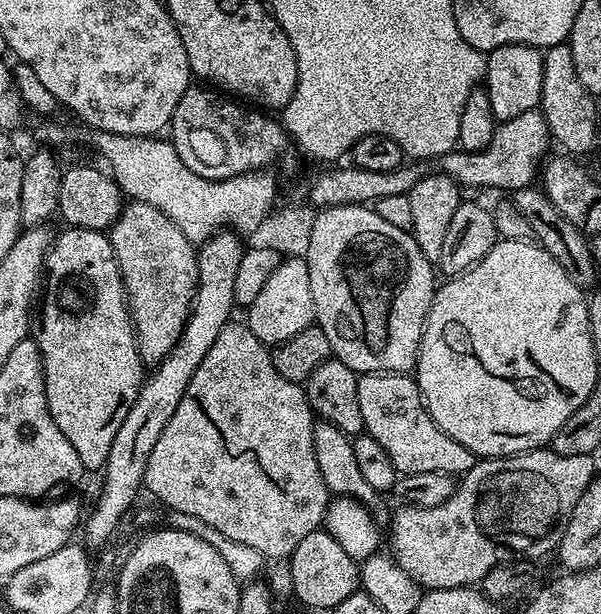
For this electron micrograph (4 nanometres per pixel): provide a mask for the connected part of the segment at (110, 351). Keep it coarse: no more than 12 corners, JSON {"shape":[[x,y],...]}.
{"shape":[[106,232],[43,268],[47,409],[100,472],[147,375]]}

